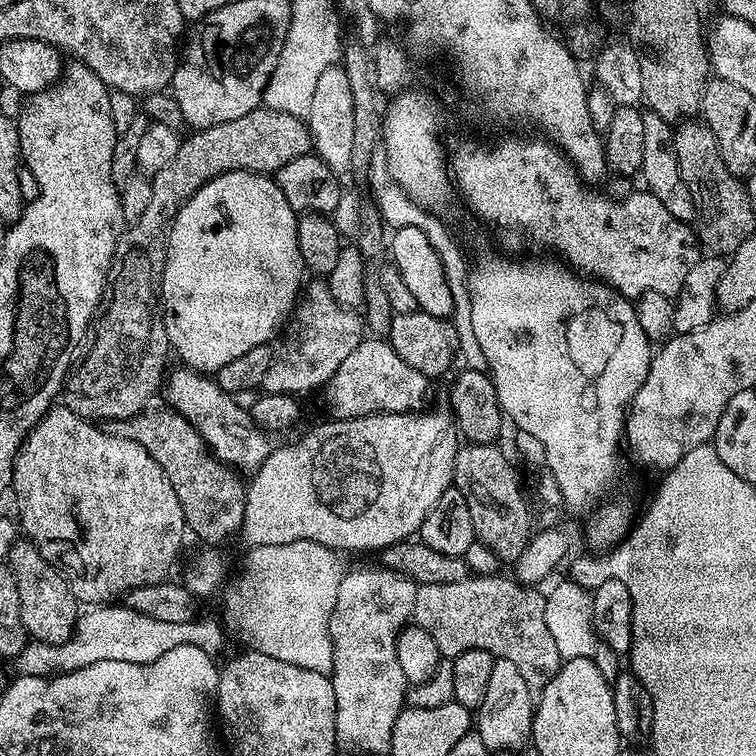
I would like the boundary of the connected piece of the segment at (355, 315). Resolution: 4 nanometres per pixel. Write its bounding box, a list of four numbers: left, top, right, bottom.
[262,278,366,396]

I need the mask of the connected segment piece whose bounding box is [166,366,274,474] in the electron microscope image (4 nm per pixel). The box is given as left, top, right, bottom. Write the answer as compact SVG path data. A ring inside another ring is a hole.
M187 366L179 367L167 373L167 403L175 408L179 416L186 418L186 422L190 422L194 430L198 430L198 434L216 459L240 474L251 474L259 470L262 462L266 462L266 458L274 449L273 442L268 441L271 440L269 433L263 432L252 421L251 411L245 405L243 408L233 393L218 387L211 375Z

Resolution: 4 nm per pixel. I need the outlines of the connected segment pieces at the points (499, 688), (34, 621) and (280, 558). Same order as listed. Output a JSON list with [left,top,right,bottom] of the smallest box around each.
[[474,660,534,753],[10,538,78,643],[260,540,342,673]]

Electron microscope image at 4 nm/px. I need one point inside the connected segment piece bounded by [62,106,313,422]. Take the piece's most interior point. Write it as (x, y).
(121, 362)

